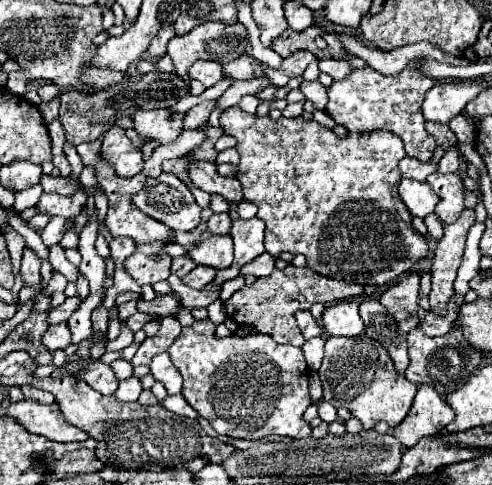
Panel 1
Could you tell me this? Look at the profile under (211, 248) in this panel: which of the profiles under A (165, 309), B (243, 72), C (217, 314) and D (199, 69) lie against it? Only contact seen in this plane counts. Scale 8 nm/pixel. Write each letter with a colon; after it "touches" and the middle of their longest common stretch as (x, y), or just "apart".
A: apart
B: apart
C: apart
D: apart

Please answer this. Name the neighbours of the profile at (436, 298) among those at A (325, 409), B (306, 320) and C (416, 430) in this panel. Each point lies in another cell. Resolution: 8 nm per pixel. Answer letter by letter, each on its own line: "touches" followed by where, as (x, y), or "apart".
A: apart
B: apart
C: apart

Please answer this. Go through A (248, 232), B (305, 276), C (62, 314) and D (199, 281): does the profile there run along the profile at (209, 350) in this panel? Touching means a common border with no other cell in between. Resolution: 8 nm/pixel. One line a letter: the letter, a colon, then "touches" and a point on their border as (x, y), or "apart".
A: apart
B: touches (277, 341)
C: apart
D: apart

